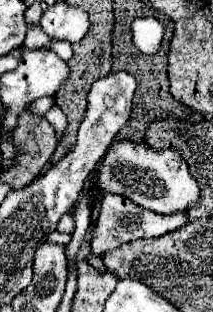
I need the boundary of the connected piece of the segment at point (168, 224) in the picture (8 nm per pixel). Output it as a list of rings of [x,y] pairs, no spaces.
[[[105,195],[101,199],[101,211],[97,217],[97,225],[93,227],[93,233],[91,233],[91,253],[95,257],[101,257],[111,249],[121,247],[123,243],[137,241],[137,239],[149,239],[149,237],[161,237],[163,233],[169,233],[169,231],[185,225],[187,221],[189,221],[187,213],[183,213],[183,211],[177,211],[175,215],[157,215],[153,211],[147,211],[147,209],[131,203],[127,197]]]

